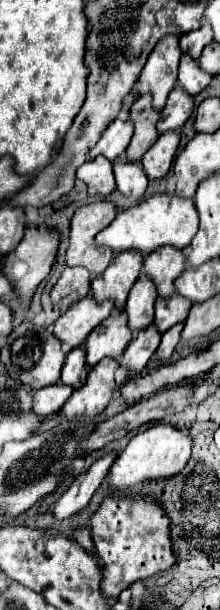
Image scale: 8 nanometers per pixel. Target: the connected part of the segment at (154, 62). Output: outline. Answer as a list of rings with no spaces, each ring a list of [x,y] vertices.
[[[168,34],[164,36],[156,46],[154,52],[150,54],[150,60],[146,62],[146,68],[142,70],[140,82],[148,84],[152,98],[154,98],[154,108],[162,110],[166,104],[168,94],[176,86],[178,78],[178,62],[180,62],[180,46],[178,46],[178,36]]]

